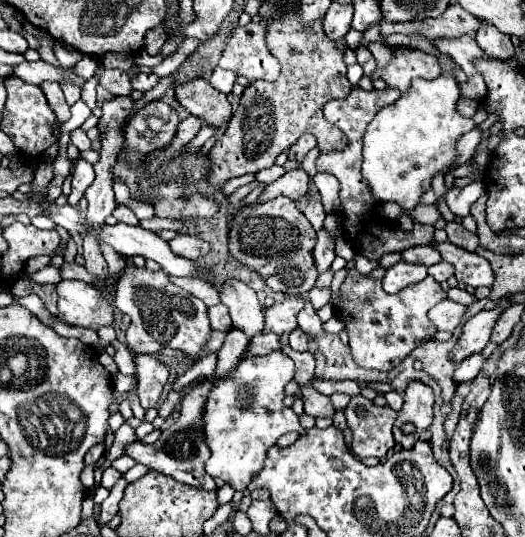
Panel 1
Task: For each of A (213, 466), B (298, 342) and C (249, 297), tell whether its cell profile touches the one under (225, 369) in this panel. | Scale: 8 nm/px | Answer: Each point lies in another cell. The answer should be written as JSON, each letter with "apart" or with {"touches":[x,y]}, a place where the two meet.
{"A":{"touches":[232,374]},"B":"apart","C":{"touches":[242,332]}}

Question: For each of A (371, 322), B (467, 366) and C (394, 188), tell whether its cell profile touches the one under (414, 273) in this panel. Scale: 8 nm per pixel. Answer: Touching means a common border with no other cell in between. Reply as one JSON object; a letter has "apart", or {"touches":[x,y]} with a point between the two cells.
{"A":{"touches":[402,288]},"B":"apart","C":"apart"}

